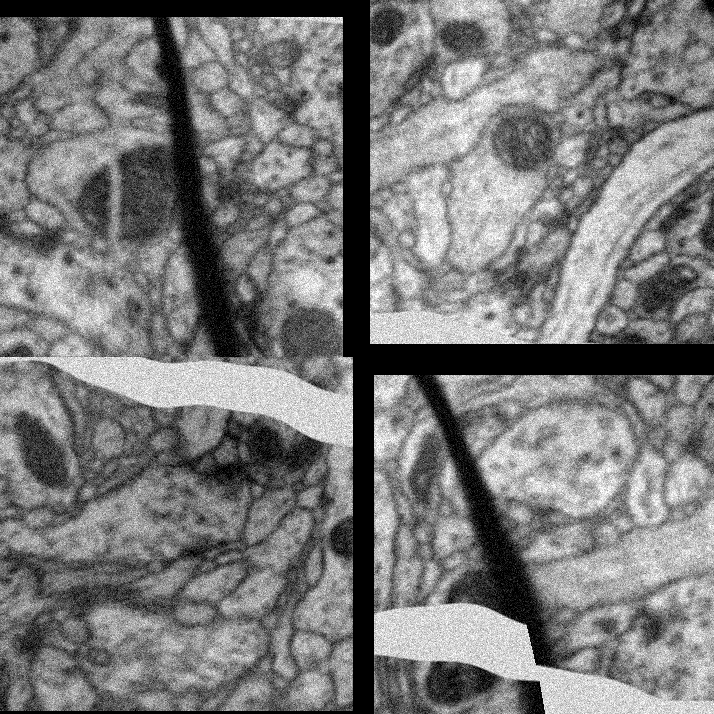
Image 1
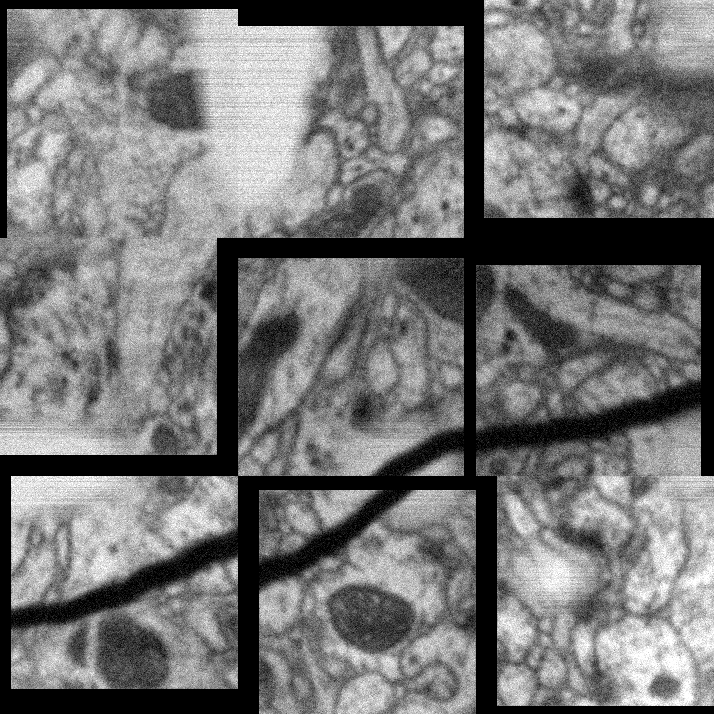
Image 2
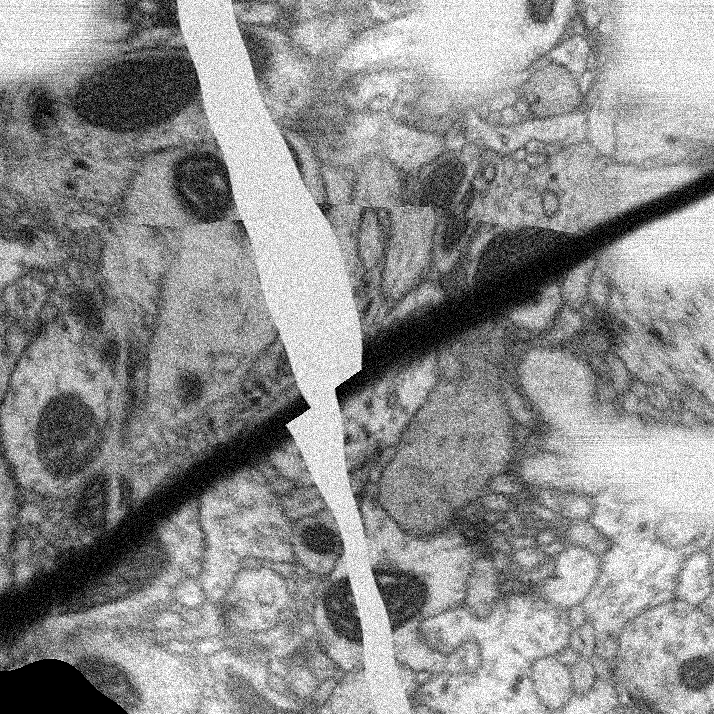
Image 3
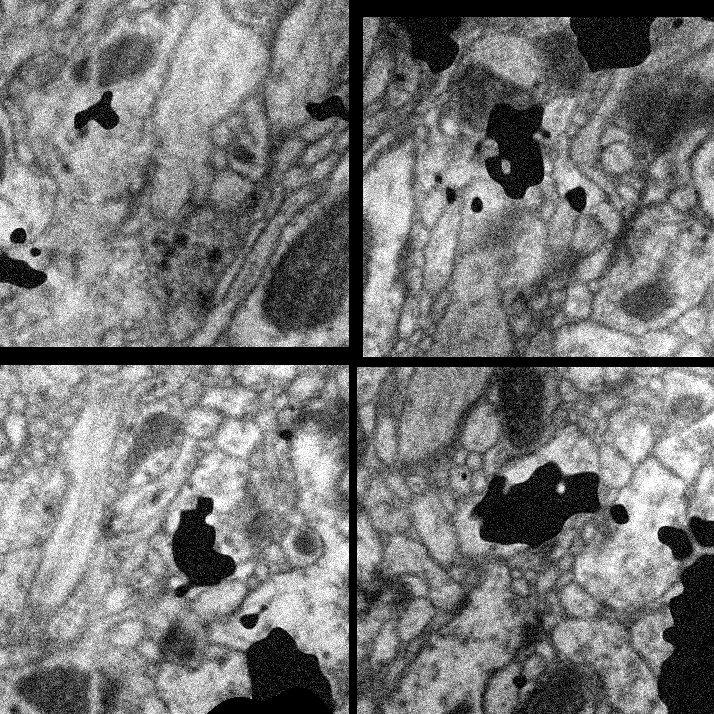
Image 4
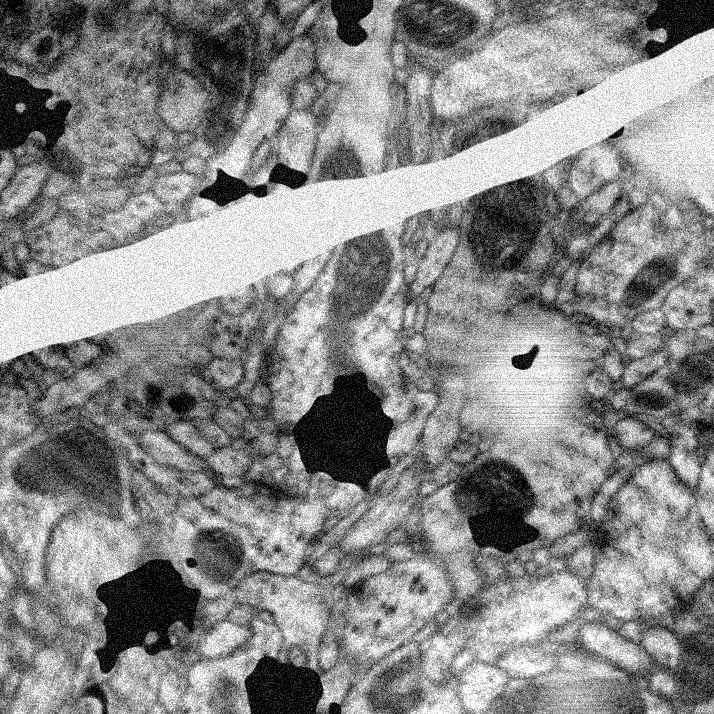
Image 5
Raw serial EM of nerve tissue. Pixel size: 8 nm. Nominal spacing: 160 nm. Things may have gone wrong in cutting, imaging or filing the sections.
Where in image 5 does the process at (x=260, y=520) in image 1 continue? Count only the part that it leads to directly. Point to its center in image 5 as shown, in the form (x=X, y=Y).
(x=633, y=433)

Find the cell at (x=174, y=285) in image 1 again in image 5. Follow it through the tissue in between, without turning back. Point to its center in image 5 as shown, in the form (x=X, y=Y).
(x=227, y=638)

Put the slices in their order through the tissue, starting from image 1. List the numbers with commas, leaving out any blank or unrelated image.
1, 5, 4, 2, 3

